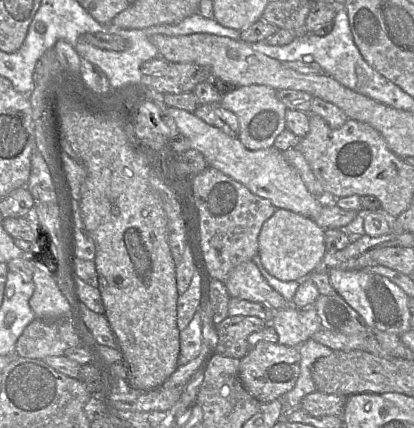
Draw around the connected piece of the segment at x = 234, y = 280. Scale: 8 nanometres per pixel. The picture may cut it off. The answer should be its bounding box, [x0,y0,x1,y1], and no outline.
[224,260,293,310]

